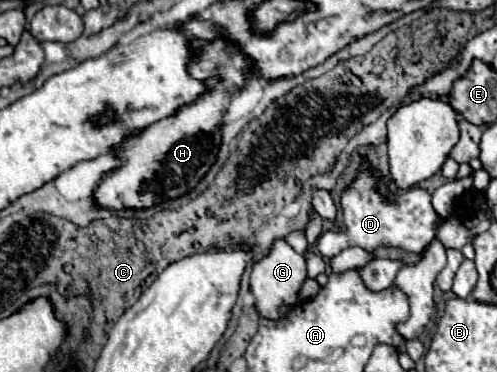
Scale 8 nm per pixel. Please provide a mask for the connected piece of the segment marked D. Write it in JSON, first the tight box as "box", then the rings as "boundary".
{"box":[317,157,443,257],"boundary":[[[365,157],[365,163],[361,165],[357,177],[341,193],[341,209],[343,209],[341,229],[325,231],[317,239],[317,249],[323,257],[333,257],[347,247],[361,247],[369,253],[377,251],[379,247],[397,247],[407,253],[421,255],[425,247],[435,239],[439,227],[443,225],[443,219],[435,213],[431,205],[431,193],[421,187],[413,187],[405,189],[395,197],[385,197],[381,183],[383,179],[373,173]]]}

